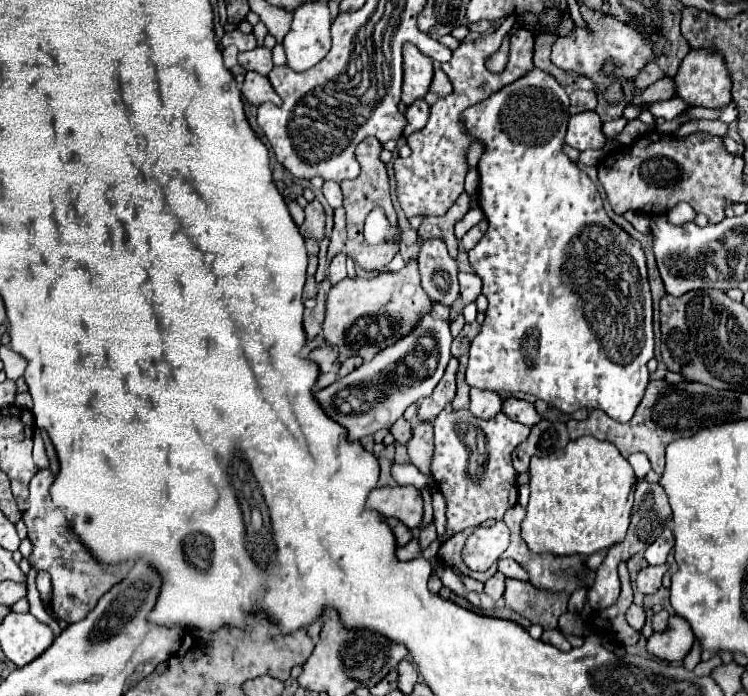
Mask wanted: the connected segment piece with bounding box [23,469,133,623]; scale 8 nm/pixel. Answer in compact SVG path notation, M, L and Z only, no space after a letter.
M49 469L37 471L35 477L29 483L29 509L23 513L23 521L29 529L29 539L33 543L33 553L29 557L31 565L37 571L47 571L53 581L53 601L51 607L55 613L67 621L67 623L77 623L81 621L89 611L95 609L97 601L107 593L113 585L123 581L133 567L133 561L103 567L101 563L95 561L95 557L79 543L75 533L71 531L63 511L53 505L51 495L49 495L49 485L53 483L55 475Z

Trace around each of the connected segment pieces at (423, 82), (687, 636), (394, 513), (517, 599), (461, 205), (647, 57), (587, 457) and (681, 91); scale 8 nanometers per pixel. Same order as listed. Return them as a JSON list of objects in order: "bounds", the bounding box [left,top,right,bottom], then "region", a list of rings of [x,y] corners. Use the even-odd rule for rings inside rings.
[{"bounds":[403,45,433,105],"region":[[[403,45],[403,97],[405,105],[423,99],[433,81],[433,61],[425,57],[415,45]]]},{"bounds":[647,615,695,663],"region":[[[673,615],[669,617],[669,625],[663,633],[653,633],[647,639],[647,651],[659,661],[675,663],[681,661],[691,651],[693,643],[695,643],[695,635],[691,625],[685,619]]]},{"bounds":[365,485,423,529],"region":[[[413,485],[373,489],[365,505],[367,509],[383,513],[385,517],[401,519],[411,529],[419,527],[423,519],[423,497],[421,491],[415,489]]]},{"bounds":[503,579,569,629],"region":[[[507,579],[507,589],[503,599],[507,607],[515,609],[531,623],[539,623],[545,629],[555,629],[557,619],[567,611],[569,595],[535,589],[529,581]]]},{"bounds":[417,175,477,257],"region":[[[467,175],[464,190],[465,193],[457,199],[457,203],[443,217],[425,217],[425,221],[421,223],[421,227],[417,231],[419,237],[423,237],[423,239],[433,239],[433,237],[443,239],[453,257],[457,257],[457,239],[453,235],[453,227],[457,221],[461,221],[465,217],[465,213],[469,211],[469,197],[477,192],[475,189],[473,189],[473,193],[467,191]]]},{"bounds":[551,5,653,103],"region":[[[581,5],[581,15],[583,19],[587,21],[591,33],[587,29],[575,29],[575,35],[569,35],[569,37],[559,37],[557,43],[553,45],[553,51],[551,51],[551,61],[565,69],[565,71],[573,71],[573,73],[581,73],[585,77],[589,77],[597,89],[603,89],[605,91],[605,97],[611,101],[611,103],[617,103],[621,97],[623,97],[623,89],[621,89],[621,83],[617,81],[617,77],[627,77],[627,79],[633,79],[637,75],[637,71],[647,63],[651,61],[653,57],[653,51],[651,51],[651,45],[649,41],[645,41],[639,33],[635,33],[633,29],[621,25],[619,21],[615,21],[613,17],[603,17],[599,13],[593,13],[591,9],[587,9],[585,5]],[[605,59],[613,59],[615,65],[617,65],[617,71],[615,71],[615,77],[613,75],[605,75],[603,73],[603,63]]]},{"bounds":[521,437,637,555],"region":[[[579,437],[577,441],[569,441],[567,447],[557,453],[533,457],[529,475],[531,497],[521,529],[531,551],[591,555],[597,549],[611,547],[625,539],[637,477],[629,461],[621,457],[613,443],[595,437]]]},{"bounds":[673,49,731,109],"region":[[[709,49],[689,51],[689,55],[681,63],[673,81],[675,81],[677,97],[683,99],[689,107],[721,109],[721,107],[727,107],[731,103],[731,81],[729,81],[729,75],[727,75],[725,61],[719,53],[713,53]]]}]

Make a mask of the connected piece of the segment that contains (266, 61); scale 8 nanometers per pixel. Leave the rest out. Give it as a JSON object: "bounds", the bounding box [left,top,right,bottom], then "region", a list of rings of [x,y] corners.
{"bounds":[239,47,273,75],"region":[[[255,47],[251,51],[239,53],[239,65],[245,67],[247,71],[255,71],[255,73],[261,73],[261,75],[269,75],[269,71],[273,69],[271,51],[267,47]]]}

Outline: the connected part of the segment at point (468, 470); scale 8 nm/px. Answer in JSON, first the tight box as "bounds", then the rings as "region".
{"bounds":[431,409,529,535],"region":[[[445,409],[433,423],[435,429],[435,457],[431,471],[437,479],[439,491],[447,499],[447,523],[449,535],[455,535],[467,527],[479,527],[487,519],[501,519],[503,513],[517,503],[517,485],[515,485],[515,469],[511,465],[513,449],[529,437],[529,427],[505,417],[499,413],[497,417],[483,421],[473,417],[469,411],[451,411]]]}

